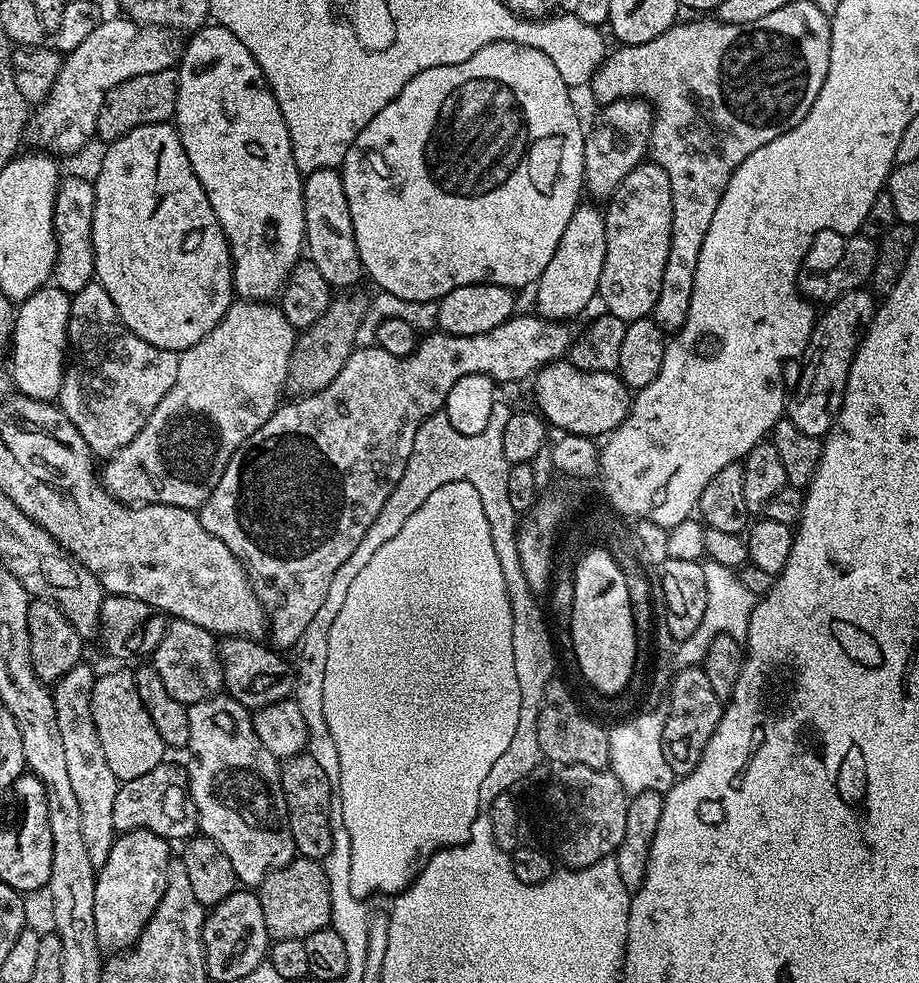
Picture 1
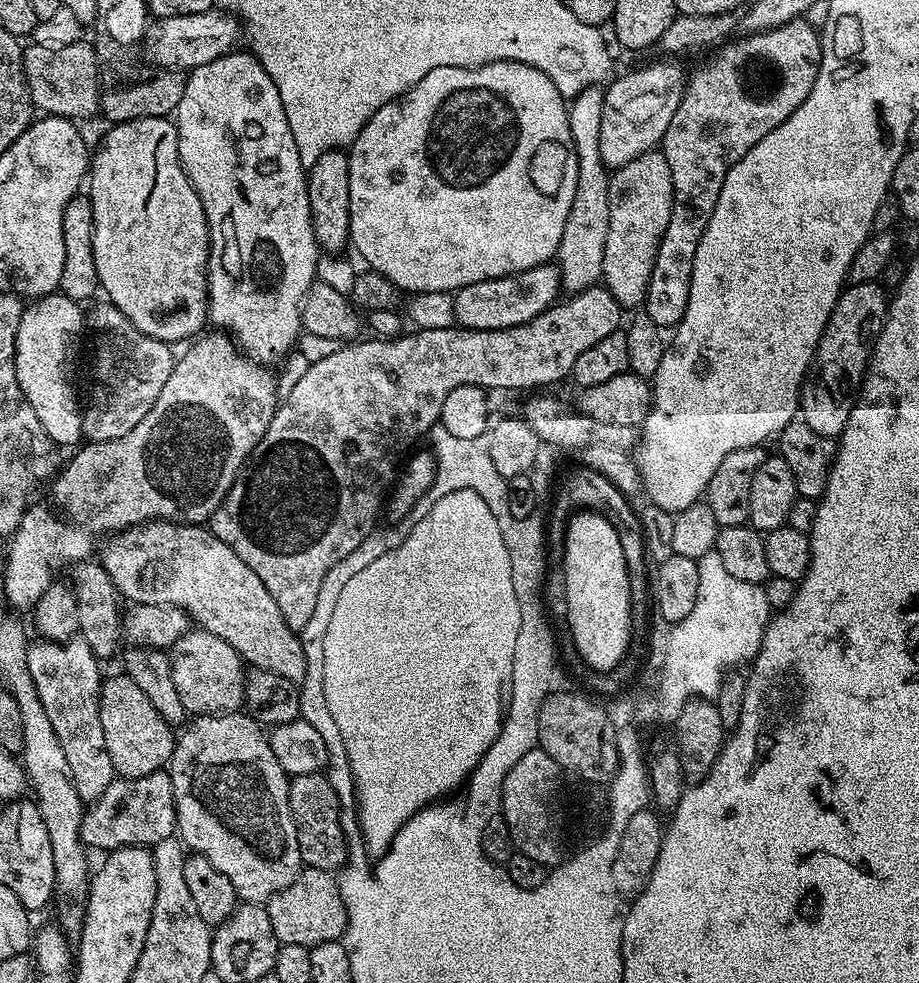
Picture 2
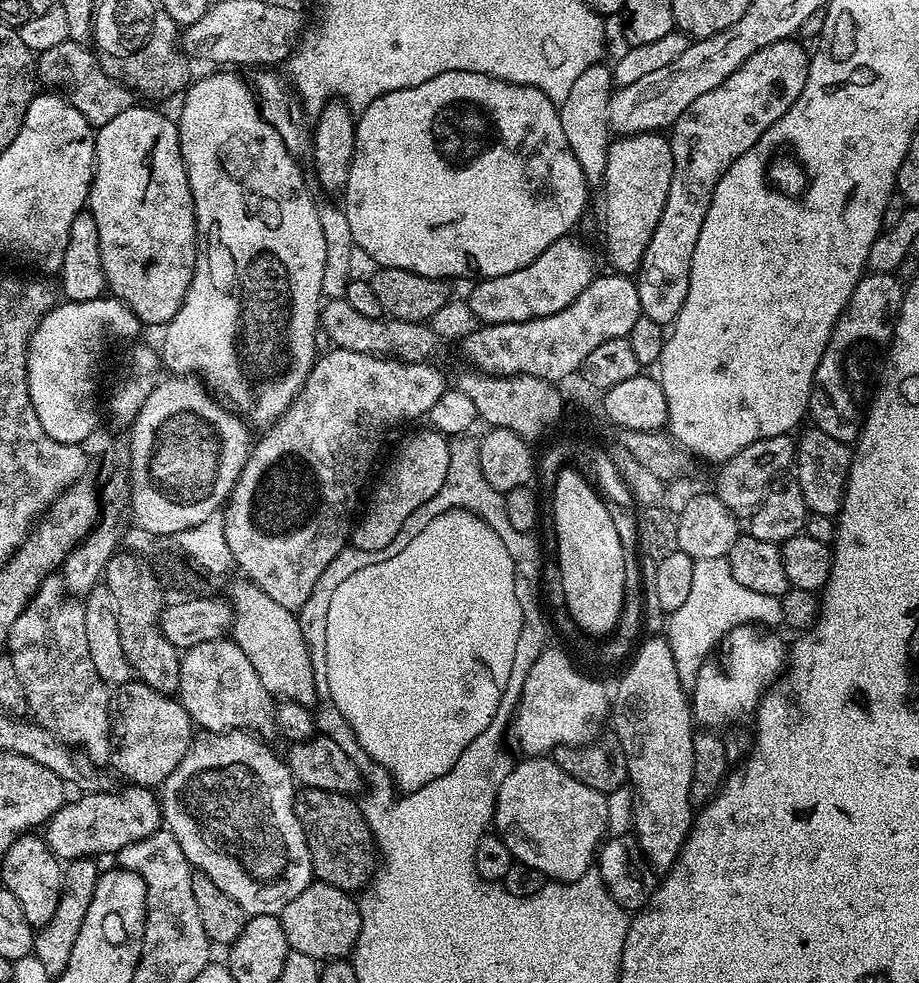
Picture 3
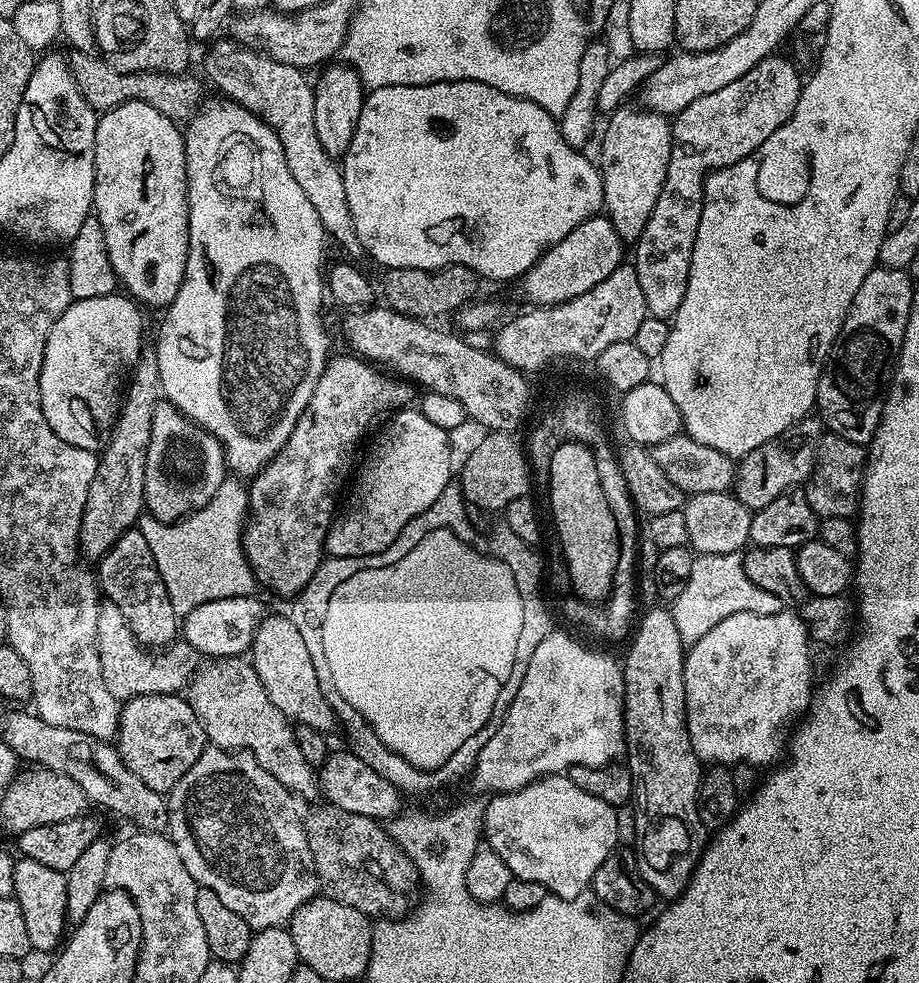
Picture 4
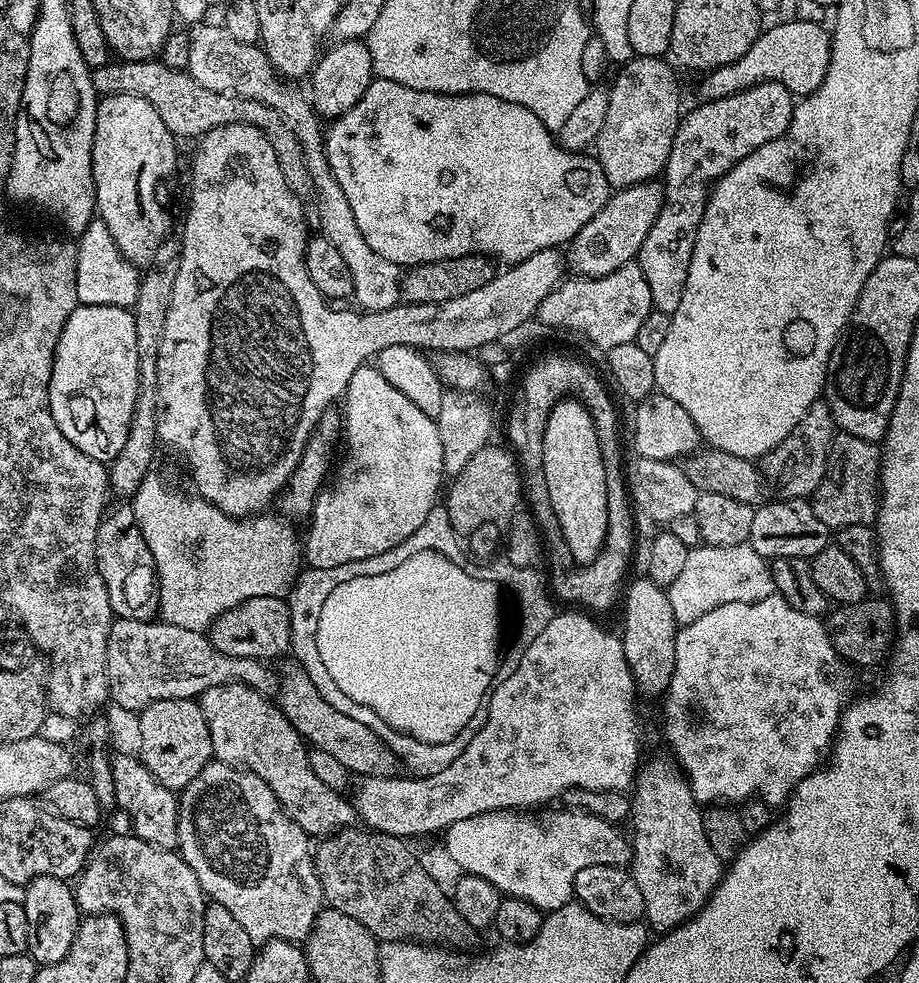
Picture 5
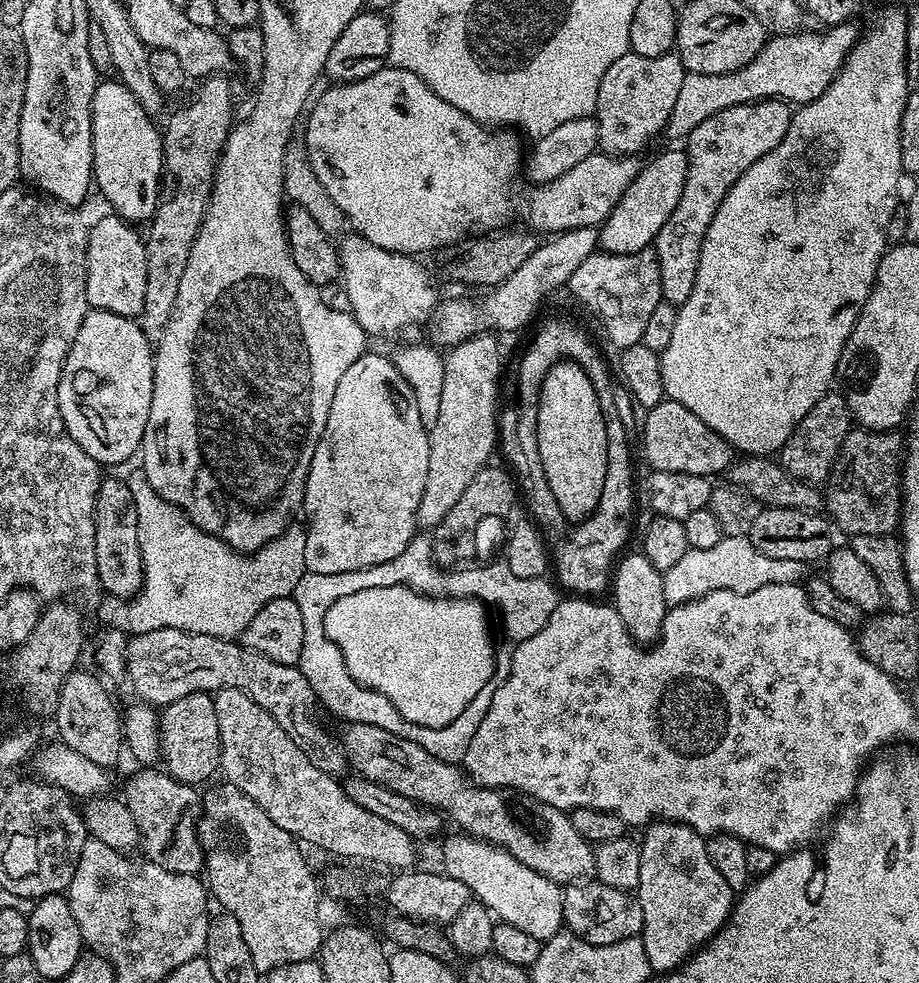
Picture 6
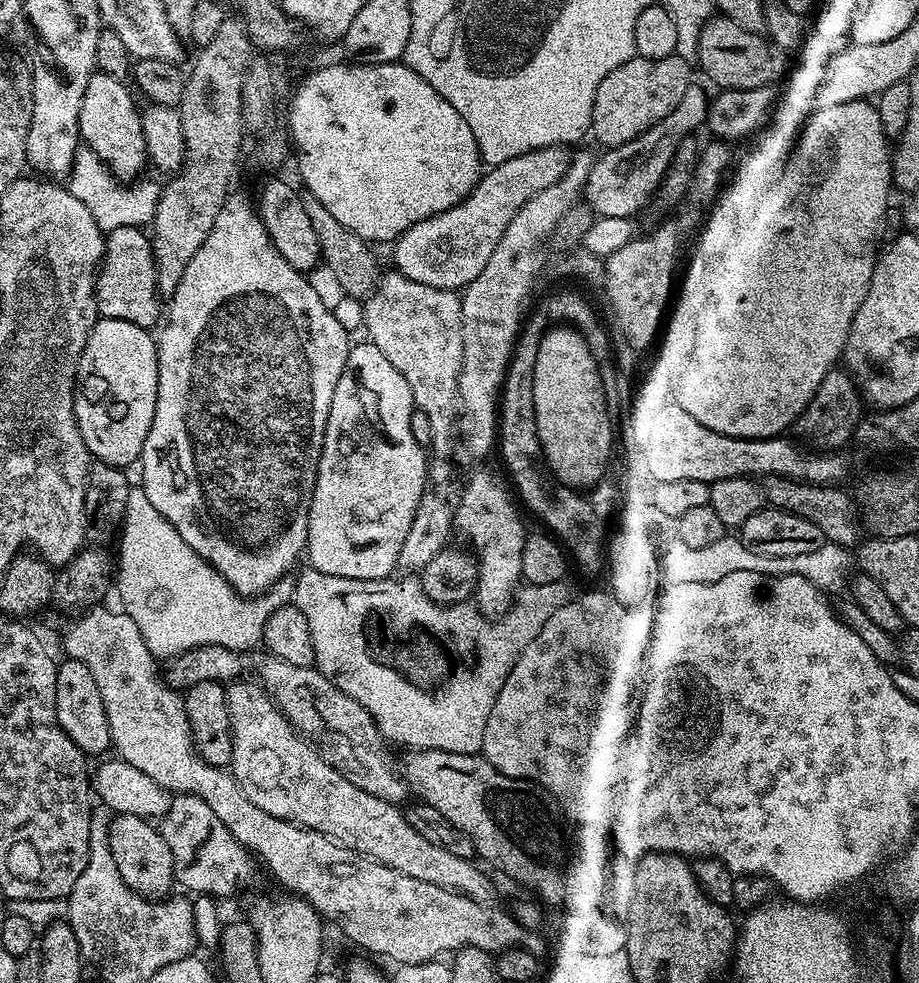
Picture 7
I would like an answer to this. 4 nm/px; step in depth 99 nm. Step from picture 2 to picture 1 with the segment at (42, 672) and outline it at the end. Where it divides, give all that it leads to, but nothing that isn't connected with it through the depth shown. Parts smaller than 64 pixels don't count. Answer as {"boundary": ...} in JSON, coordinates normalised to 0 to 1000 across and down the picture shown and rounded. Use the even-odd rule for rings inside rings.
{"boundary":[[[91,673],[82,675],[70,689],[60,693],[55,706],[59,710],[59,723],[63,730],[63,743],[67,746],[67,760],[72,766],[72,784],[76,786],[76,801],[81,803],[81,809],[85,812],[85,824],[89,824],[89,857],[94,857],[94,869],[98,869],[98,877],[108,885],[115,877],[115,869],[124,854],[122,825],[128,795],[124,783],[115,779],[115,767],[111,767],[111,755],[107,755],[107,747],[100,729],[102,684],[99,684],[94,675]]]}

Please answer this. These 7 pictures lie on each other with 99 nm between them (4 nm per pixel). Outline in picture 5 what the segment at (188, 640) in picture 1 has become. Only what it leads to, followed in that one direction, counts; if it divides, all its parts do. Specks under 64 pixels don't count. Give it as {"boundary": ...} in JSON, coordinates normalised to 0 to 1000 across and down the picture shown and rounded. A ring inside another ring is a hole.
{"boundary":[[[267,696],[229,698],[215,709],[224,739],[229,739],[229,755],[234,772],[254,777],[285,791],[324,840],[339,852],[360,850],[371,842],[380,841],[388,833],[386,821],[374,815],[371,807],[359,804],[337,783],[336,762],[330,749],[316,739],[304,720],[293,709],[281,706]]]}

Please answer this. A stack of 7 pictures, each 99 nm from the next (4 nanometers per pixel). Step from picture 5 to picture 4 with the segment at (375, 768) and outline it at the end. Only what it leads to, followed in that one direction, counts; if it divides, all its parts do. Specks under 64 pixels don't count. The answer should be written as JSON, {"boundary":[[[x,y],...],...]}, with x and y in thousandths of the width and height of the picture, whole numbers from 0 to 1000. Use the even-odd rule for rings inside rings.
{"boundary":[[[288,626],[274,650],[272,674],[285,698],[289,698],[294,714],[298,714],[303,722],[307,722],[311,731],[322,737],[332,737],[354,747],[367,744],[368,733],[359,714],[350,710],[350,698],[346,698],[346,686],[342,682],[337,661],[333,661],[333,652],[329,650],[324,637],[320,637],[317,629],[312,626]]]}

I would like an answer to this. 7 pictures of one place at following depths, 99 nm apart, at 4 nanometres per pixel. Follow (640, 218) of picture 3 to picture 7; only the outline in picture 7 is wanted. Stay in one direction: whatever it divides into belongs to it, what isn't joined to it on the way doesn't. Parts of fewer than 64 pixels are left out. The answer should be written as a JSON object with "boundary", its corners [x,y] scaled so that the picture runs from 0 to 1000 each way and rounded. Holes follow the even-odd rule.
{"boundary":[[[736,55],[715,61],[689,56],[666,68],[659,79],[651,83],[651,92],[646,96],[642,138],[657,146],[653,149],[665,153],[686,144],[691,138],[697,138],[704,130],[725,120],[725,116],[740,103],[746,89],[743,64],[745,62]]]}

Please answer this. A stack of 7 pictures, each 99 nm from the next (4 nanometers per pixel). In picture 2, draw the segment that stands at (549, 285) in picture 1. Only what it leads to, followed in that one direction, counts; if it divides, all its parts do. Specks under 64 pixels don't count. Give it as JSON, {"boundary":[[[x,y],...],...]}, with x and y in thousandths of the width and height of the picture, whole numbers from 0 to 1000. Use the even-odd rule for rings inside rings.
{"boundary":[[[652,86],[639,89],[619,105],[618,123],[629,161],[629,182],[625,203],[608,247],[605,270],[609,275],[610,292],[620,299],[647,292],[656,282],[655,262],[658,261],[659,239],[664,226],[662,193],[664,175],[655,165],[652,152],[656,107],[657,93]]]}

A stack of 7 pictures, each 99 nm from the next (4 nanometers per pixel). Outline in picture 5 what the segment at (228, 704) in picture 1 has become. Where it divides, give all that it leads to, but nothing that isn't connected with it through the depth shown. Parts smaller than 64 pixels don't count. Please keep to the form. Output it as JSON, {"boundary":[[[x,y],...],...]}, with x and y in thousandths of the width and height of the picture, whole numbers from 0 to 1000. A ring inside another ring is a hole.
{"boundary":[[[232,772],[211,796],[198,803],[194,813],[194,866],[202,881],[211,885],[211,893],[215,893],[223,913],[230,919],[246,922],[280,962],[292,956],[334,957],[344,931],[350,927],[353,910],[337,859],[335,863],[337,851],[311,828],[298,804],[281,787]]]}

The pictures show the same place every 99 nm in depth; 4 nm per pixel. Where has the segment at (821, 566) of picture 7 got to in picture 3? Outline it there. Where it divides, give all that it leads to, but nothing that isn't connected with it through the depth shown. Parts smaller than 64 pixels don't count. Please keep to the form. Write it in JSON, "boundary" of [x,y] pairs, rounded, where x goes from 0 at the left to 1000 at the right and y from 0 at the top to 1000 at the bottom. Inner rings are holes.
{"boundary":[[[764,568],[755,576],[755,593],[751,595],[751,604],[746,613],[738,616],[726,628],[727,643],[725,650],[738,678],[738,690],[745,698],[756,697],[762,680],[771,670],[775,659],[782,660],[793,643],[811,637],[830,637],[840,641],[853,635],[848,606],[825,604],[806,593],[795,584],[795,578],[789,568]]]}

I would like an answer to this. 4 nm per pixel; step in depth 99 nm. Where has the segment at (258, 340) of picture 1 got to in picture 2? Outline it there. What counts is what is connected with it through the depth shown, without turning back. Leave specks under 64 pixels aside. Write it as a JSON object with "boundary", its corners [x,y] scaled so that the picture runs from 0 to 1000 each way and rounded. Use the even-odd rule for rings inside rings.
{"boundary":[[[231,336],[227,342],[221,342],[210,345],[201,353],[206,354],[200,359],[198,357],[195,359],[185,386],[181,389],[181,393],[176,393],[176,401],[172,401],[172,409],[168,409],[163,421],[159,421],[159,425],[155,425],[155,429],[150,429],[150,433],[146,433],[146,437],[141,437],[141,442],[133,442],[133,446],[124,446],[123,448],[96,450],[84,455],[79,459],[84,460],[79,462],[78,469],[71,476],[69,473],[64,477],[63,483],[60,485],[62,488],[57,497],[53,498],[52,506],[49,509],[41,510],[42,508],[40,508],[38,511],[32,512],[30,518],[22,524],[17,539],[12,542],[10,548],[13,550],[9,553],[9,571],[4,574],[4,606],[14,614],[14,616],[12,615],[14,620],[38,620],[41,608],[46,608],[46,604],[59,593],[57,582],[63,581],[69,574],[75,573],[74,575],[77,575],[79,572],[90,572],[97,569],[101,565],[100,552],[108,545],[113,547],[119,543],[134,541],[160,533],[162,529],[187,529],[192,533],[217,534],[230,530],[231,524],[235,522],[235,516],[246,507],[246,503],[250,498],[255,486],[261,481],[266,469],[270,467],[279,451],[285,446],[285,442],[289,442],[303,414],[303,403],[300,407],[300,387],[292,379],[295,377],[288,371],[280,370],[270,362],[263,361],[257,347],[251,342],[239,336]]]}

